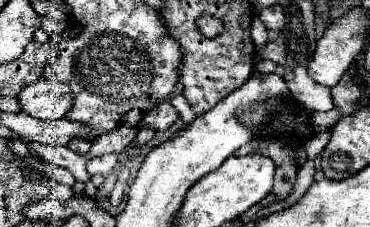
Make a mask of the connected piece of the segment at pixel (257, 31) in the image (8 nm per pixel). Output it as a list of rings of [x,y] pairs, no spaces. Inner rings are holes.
[[[259,18],[253,20],[253,26],[251,26],[251,38],[253,38],[257,50],[259,50],[261,46],[265,46],[265,42],[267,42],[267,28],[261,24]]]

